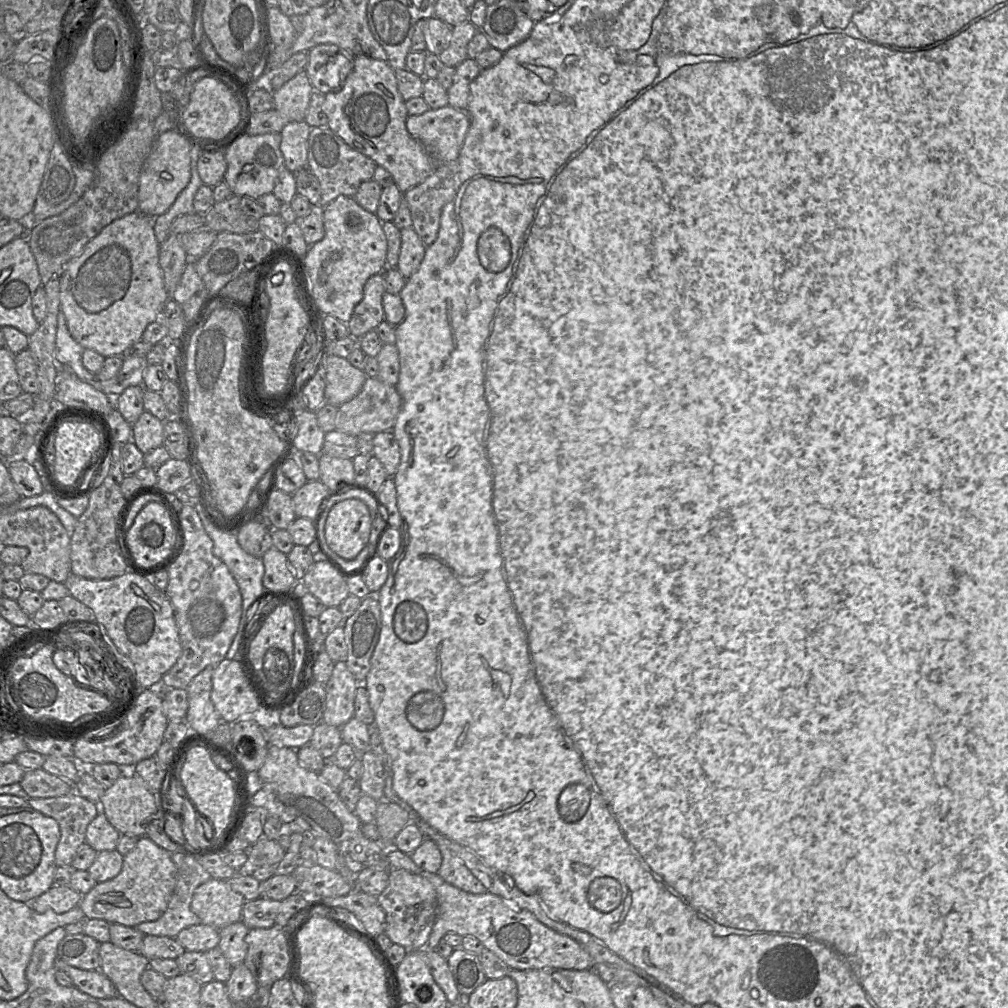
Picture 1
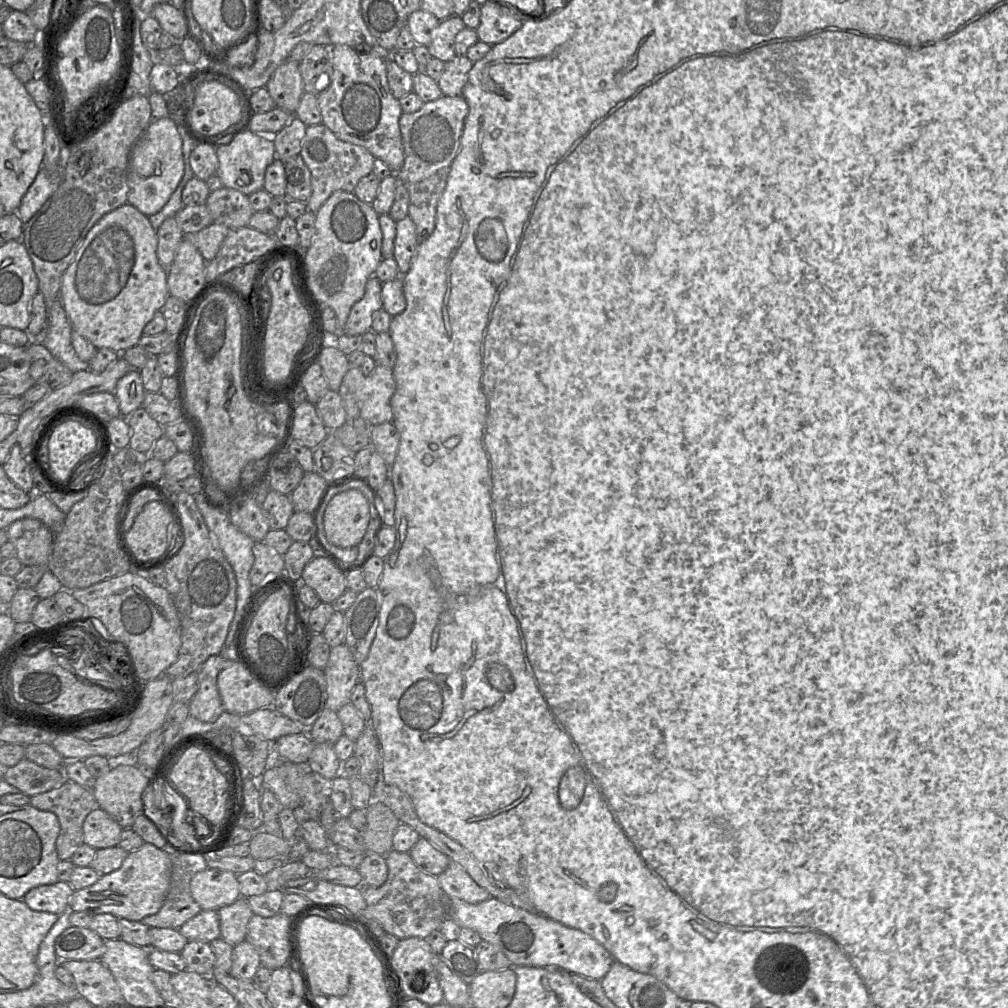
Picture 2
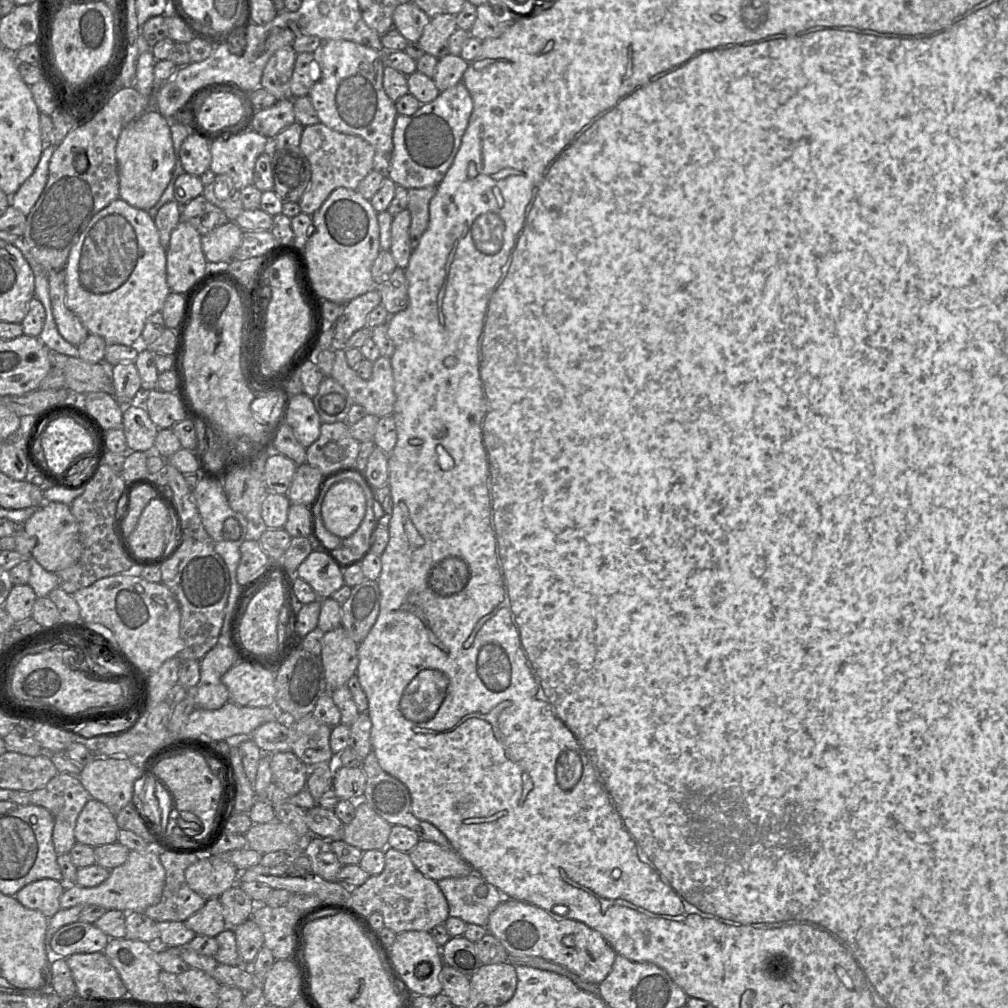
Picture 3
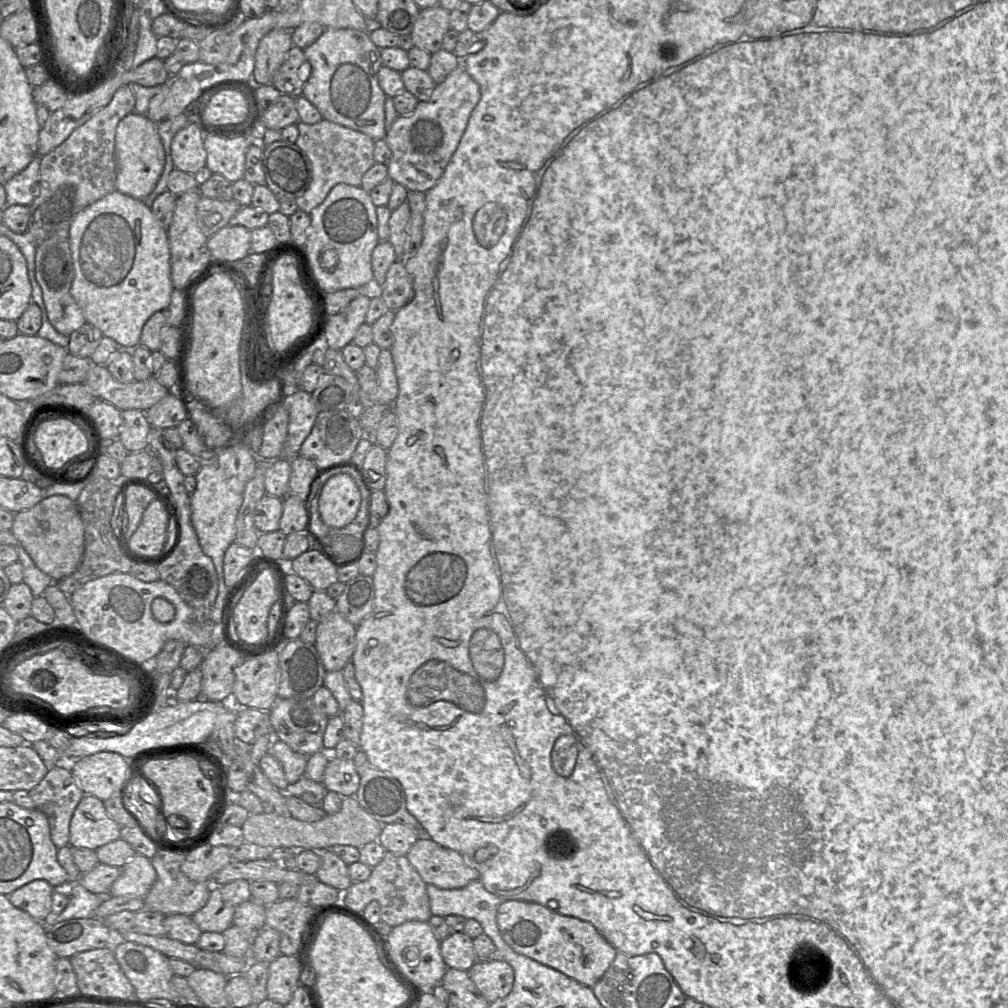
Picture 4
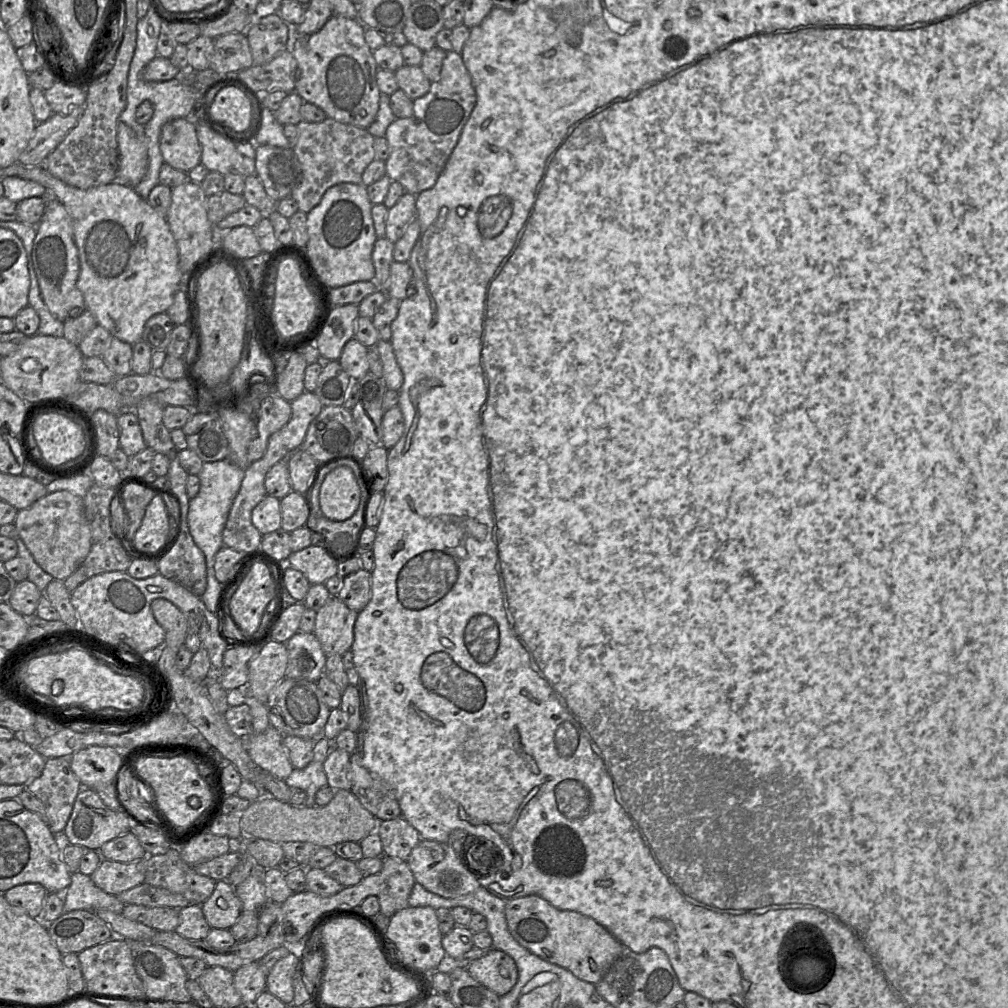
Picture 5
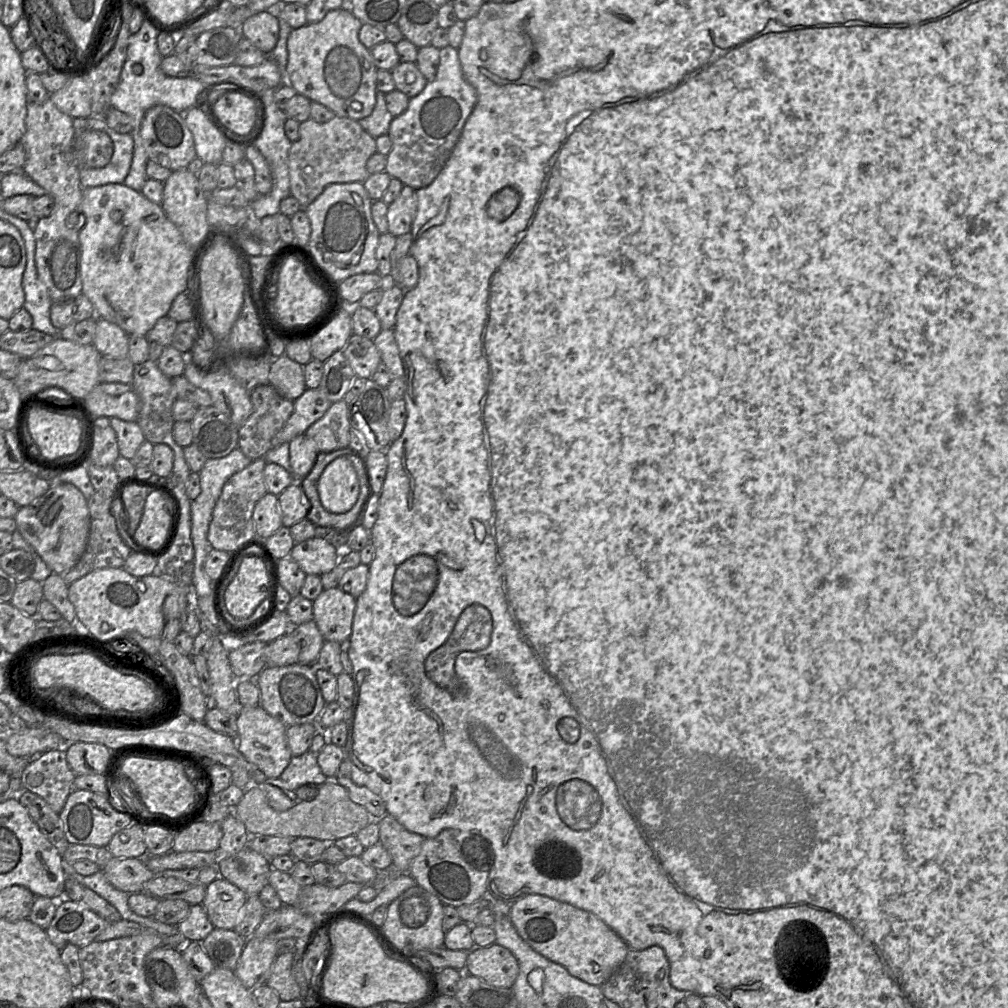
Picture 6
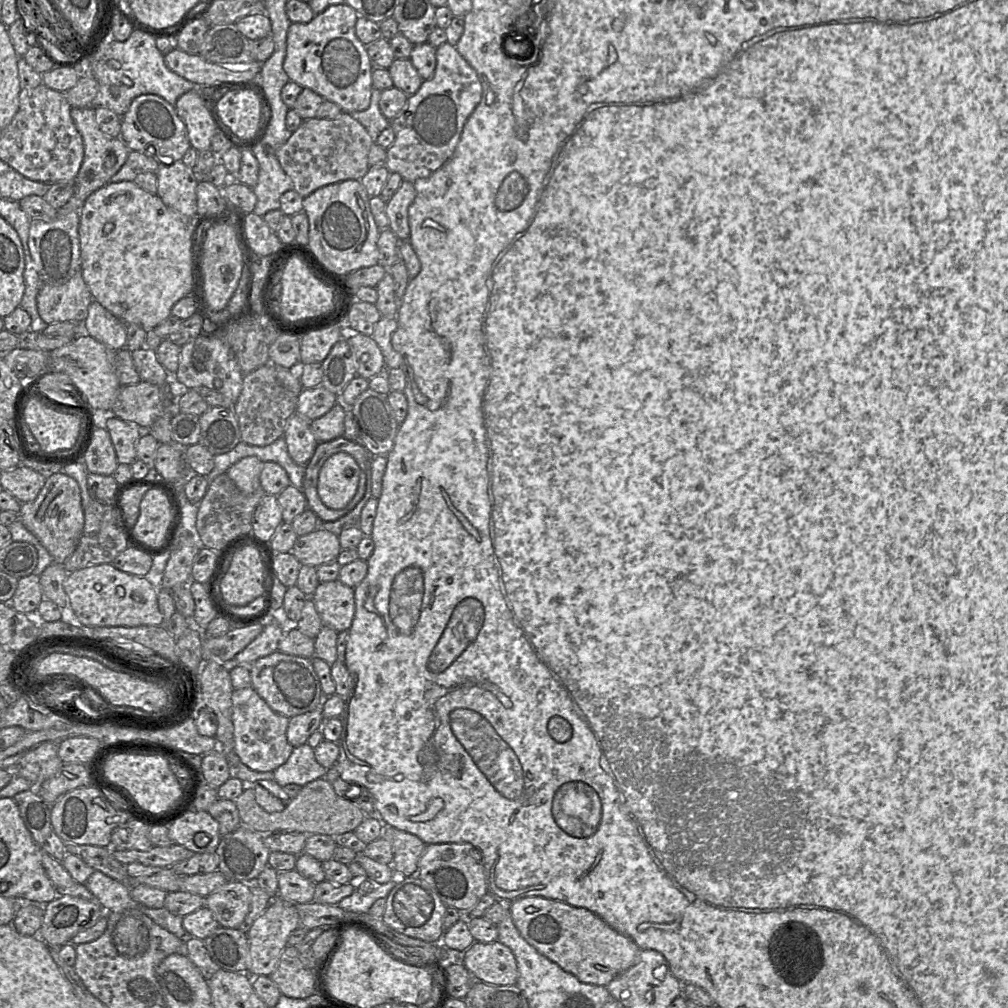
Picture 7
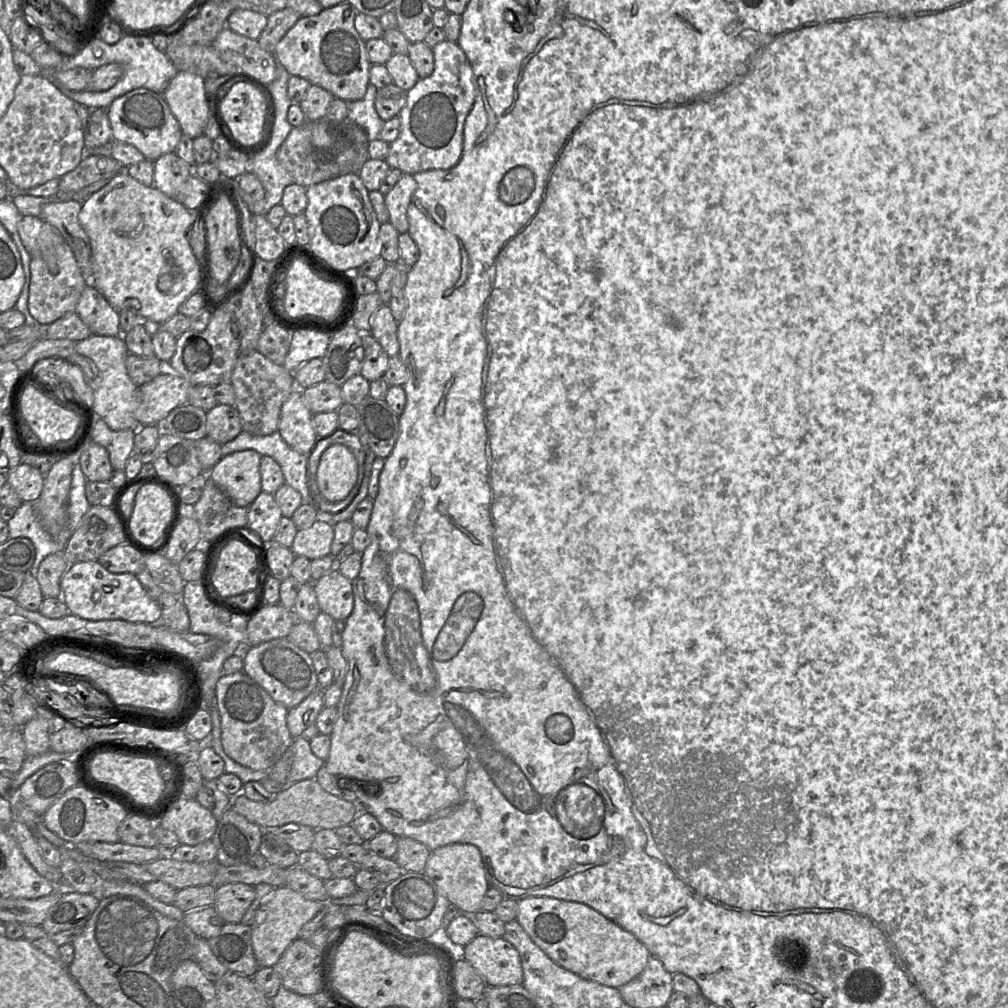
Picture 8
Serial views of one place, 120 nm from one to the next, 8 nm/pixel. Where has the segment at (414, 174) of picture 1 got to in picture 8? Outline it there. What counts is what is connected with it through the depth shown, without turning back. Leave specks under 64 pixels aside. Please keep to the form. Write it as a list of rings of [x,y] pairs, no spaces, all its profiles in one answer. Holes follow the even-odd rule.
[[[349,2],[324,8],[314,16],[301,16],[275,47],[274,55],[291,76],[306,79],[335,98],[346,102],[364,97],[369,84],[371,62],[364,41],[355,28],[358,11]]]

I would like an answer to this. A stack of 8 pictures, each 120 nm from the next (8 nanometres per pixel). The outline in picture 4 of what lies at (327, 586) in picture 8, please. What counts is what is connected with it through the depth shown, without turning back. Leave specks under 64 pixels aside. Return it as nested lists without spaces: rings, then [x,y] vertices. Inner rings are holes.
[[[337,610],[317,625],[315,648],[326,672],[342,671],[356,646],[356,626]]]

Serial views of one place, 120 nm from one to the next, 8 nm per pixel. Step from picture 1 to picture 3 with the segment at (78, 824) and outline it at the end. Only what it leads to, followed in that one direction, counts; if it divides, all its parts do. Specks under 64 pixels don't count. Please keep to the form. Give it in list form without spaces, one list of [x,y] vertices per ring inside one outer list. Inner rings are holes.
[[[58,773],[44,787],[31,792],[30,803],[46,808],[54,818],[52,840],[57,855],[70,853],[77,843],[74,829],[77,818],[85,804],[91,799],[78,776]]]

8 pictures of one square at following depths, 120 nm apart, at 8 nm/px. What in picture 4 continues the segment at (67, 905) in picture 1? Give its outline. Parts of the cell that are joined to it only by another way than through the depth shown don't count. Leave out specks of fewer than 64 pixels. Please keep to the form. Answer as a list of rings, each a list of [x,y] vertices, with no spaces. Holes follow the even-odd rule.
[[[38,879],[18,888],[8,895],[8,899],[15,907],[43,922],[51,918],[53,893],[53,886]]]

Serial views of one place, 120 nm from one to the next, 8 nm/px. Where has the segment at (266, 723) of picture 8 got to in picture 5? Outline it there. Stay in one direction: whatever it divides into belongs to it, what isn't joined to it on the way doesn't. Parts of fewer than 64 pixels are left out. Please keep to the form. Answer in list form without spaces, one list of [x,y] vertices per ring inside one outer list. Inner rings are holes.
[[[273,726],[245,739],[251,759],[262,769],[280,780],[286,780],[293,771],[288,754],[282,745],[283,735]]]

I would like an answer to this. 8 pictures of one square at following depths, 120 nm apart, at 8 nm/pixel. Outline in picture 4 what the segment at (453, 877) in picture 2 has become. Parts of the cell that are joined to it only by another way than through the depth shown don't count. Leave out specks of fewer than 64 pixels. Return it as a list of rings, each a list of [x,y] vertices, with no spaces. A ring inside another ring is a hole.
[[[480,880],[459,889],[440,889],[427,884],[426,891],[432,915],[458,915],[477,920],[497,950],[501,951],[503,940],[495,928],[495,915],[503,900],[487,891]]]

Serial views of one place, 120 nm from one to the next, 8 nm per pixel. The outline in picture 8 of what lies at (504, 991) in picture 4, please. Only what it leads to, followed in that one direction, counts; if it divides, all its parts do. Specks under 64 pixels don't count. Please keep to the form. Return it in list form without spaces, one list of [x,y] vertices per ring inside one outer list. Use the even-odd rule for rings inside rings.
[[[478,934],[464,947],[465,960],[481,975],[487,986],[523,985],[520,955],[503,937]]]

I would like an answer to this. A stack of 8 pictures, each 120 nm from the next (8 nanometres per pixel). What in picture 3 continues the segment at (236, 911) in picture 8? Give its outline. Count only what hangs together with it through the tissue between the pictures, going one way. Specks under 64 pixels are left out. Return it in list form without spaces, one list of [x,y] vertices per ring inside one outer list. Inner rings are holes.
[[[210,898],[206,900],[205,905],[191,915],[184,923],[197,935],[216,937],[226,929],[220,899]]]

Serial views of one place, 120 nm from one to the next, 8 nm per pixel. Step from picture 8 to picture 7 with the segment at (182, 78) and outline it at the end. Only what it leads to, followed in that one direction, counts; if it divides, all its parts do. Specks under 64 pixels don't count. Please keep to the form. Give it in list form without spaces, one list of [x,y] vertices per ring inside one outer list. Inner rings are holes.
[[[198,88],[181,95],[174,107],[186,127],[190,145],[197,151],[210,150],[211,139],[217,130],[198,94]]]

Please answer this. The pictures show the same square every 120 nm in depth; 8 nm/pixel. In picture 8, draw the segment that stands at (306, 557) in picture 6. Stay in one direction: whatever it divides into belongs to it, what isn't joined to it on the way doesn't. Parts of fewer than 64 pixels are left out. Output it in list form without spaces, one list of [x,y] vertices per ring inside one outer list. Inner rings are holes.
[[[318,518],[309,528],[298,530],[291,549],[296,556],[314,560],[330,555],[333,539],[334,526]]]

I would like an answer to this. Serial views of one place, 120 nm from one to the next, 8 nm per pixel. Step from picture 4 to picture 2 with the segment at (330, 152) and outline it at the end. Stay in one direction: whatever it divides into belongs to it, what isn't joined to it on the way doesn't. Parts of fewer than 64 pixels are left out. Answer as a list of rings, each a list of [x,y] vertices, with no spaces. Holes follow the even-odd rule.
[[[324,124],[306,127],[300,155],[311,172],[311,196],[307,210],[317,213],[335,191],[354,191],[359,180],[373,172],[375,157],[364,147],[338,139]]]

